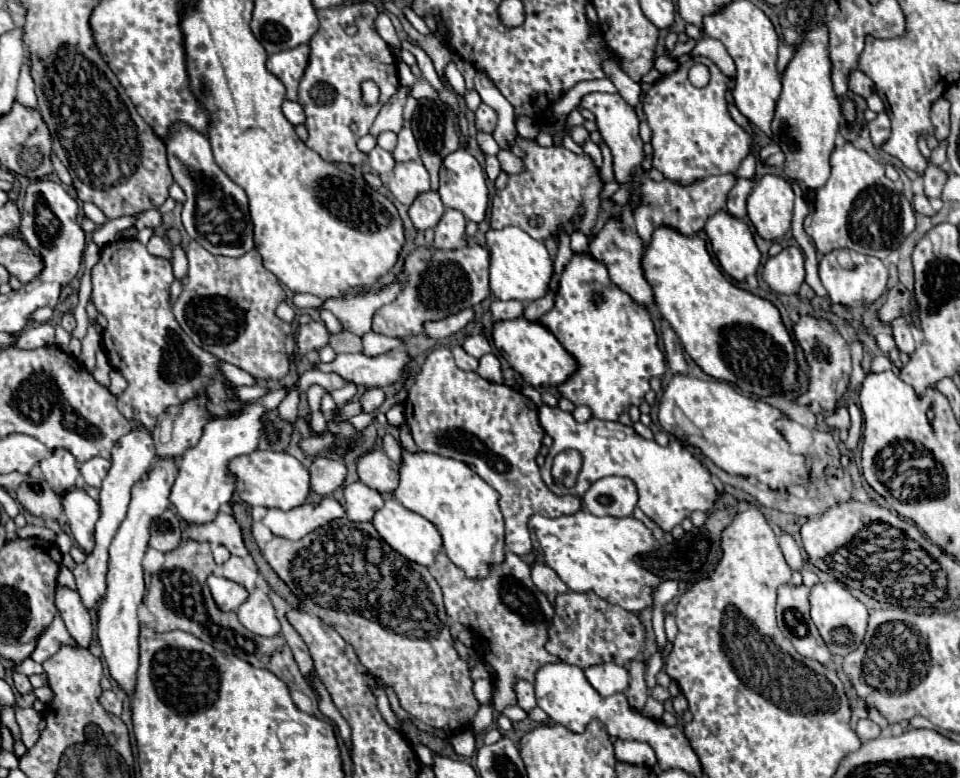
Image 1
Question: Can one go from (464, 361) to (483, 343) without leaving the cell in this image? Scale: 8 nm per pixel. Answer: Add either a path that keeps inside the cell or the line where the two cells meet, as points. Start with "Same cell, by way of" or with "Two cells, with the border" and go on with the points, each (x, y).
Two cells, with the border (460, 343), (462, 347), (465, 349), (465, 352), (467, 352), (467, 354), (470, 354), (471, 356), (474, 356), (476, 359), (478, 359)

